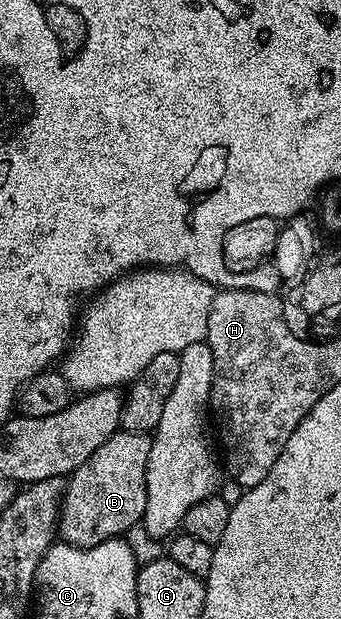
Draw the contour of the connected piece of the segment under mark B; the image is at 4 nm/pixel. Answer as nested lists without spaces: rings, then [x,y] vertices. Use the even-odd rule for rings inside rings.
[[[118,430],[74,473],[69,476],[66,492],[62,495],[62,510],[58,513],[57,534],[74,547],[100,545],[106,539],[125,536],[130,527],[141,524],[146,508],[146,470],[148,453],[152,453],[152,438],[144,431]]]

